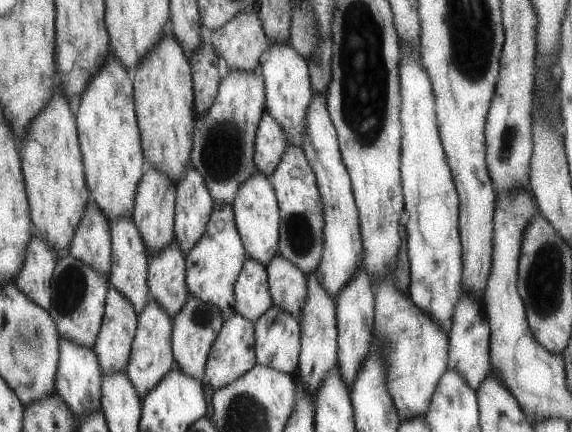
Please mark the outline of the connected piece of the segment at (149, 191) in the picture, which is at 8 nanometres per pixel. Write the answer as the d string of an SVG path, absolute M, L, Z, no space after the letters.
M146 166L139 183L135 185L135 203L133 203L130 216L143 240L147 257L163 251L163 247L167 247L167 243L173 241L174 201L174 183L171 183L161 171L155 171L155 169Z

